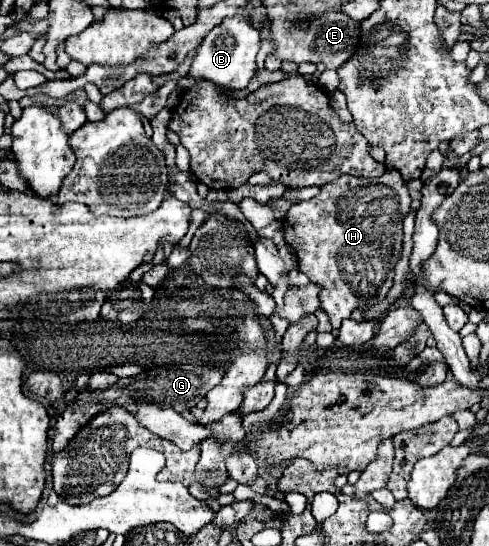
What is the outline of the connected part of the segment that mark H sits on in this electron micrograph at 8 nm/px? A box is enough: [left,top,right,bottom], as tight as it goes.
[282,175,412,329]

